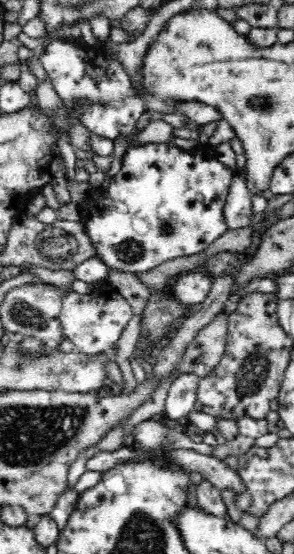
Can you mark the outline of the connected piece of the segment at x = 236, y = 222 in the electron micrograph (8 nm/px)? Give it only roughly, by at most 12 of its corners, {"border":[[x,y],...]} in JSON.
{"border":[[236,176],[226,201],[229,228],[250,226],[253,190]]}

